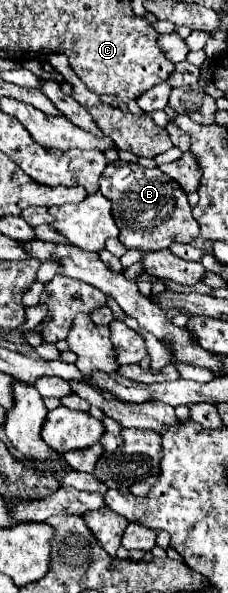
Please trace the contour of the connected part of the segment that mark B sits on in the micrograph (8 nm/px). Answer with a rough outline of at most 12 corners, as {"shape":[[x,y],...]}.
{"shape":[[122,160],[100,176],[118,240],[142,252],[200,234],[184,190]]}

